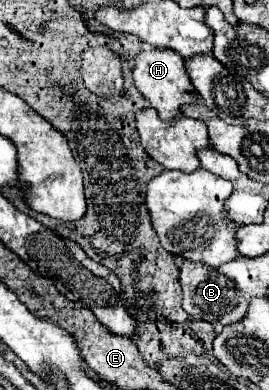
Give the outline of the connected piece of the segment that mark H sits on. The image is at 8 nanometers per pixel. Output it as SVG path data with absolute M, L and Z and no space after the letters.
M150 48L150 50L140 50L138 56L134 58L134 68L132 68L132 78L140 94L150 102L152 108L158 110L158 116L164 120L172 120L180 114L180 106L192 104L198 98L198 92L194 90L192 82L188 80L186 68L184 68L184 58L172 50L160 50L160 48Z

